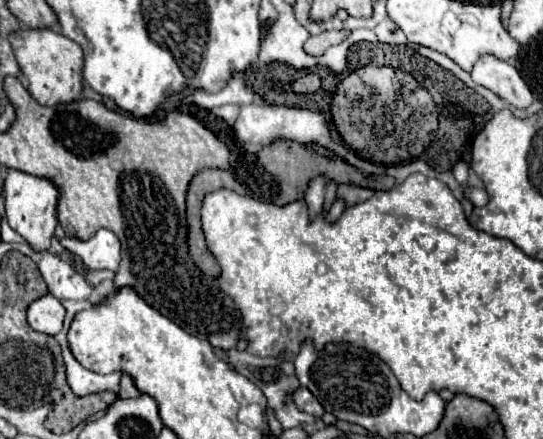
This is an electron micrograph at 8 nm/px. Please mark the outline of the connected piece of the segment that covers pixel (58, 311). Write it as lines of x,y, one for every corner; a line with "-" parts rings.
46,293
38,301
30,303
30,307
28,307
28,323
30,323
30,327
34,331
46,333
46,335
56,335
62,329
64,315
66,315
66,309
50,293

